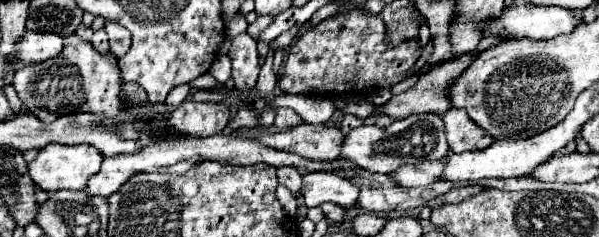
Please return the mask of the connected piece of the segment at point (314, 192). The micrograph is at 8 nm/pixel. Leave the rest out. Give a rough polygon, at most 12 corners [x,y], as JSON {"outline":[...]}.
{"outline":[[335,173],[303,175],[307,207],[349,209],[359,187]]}

